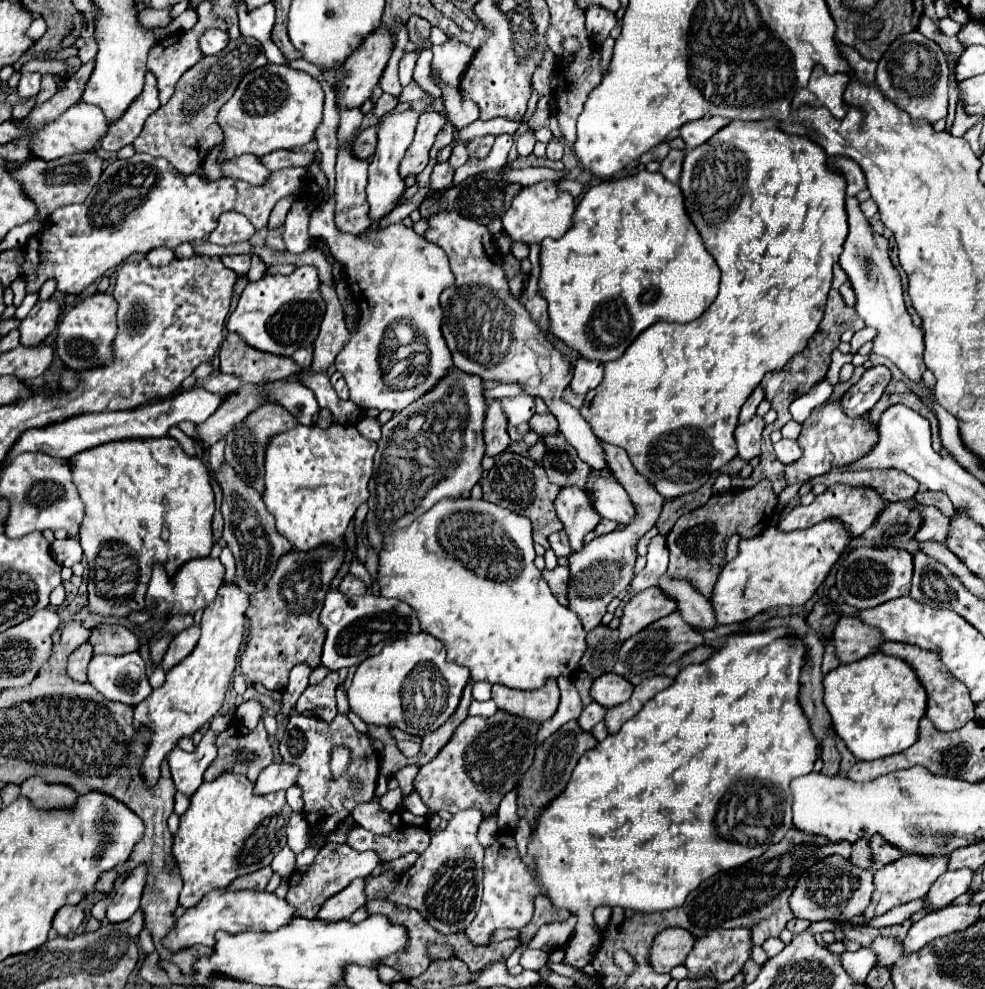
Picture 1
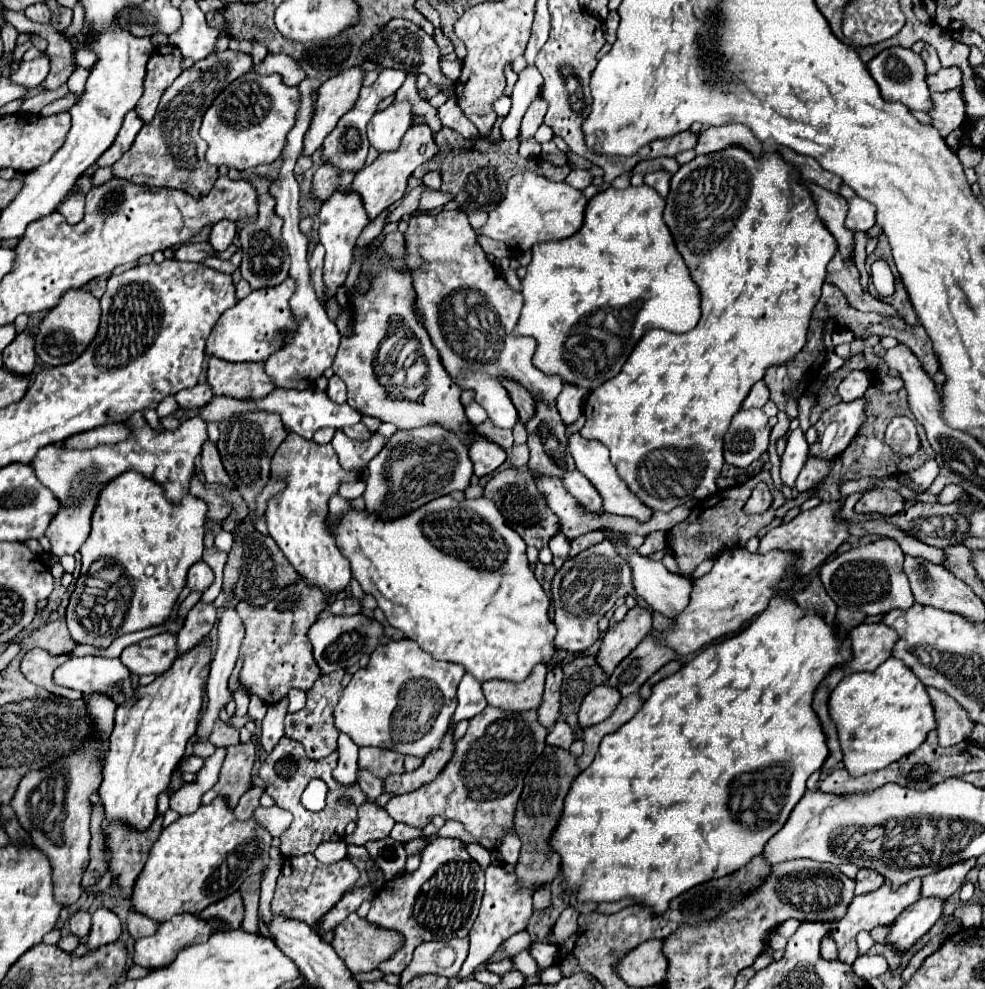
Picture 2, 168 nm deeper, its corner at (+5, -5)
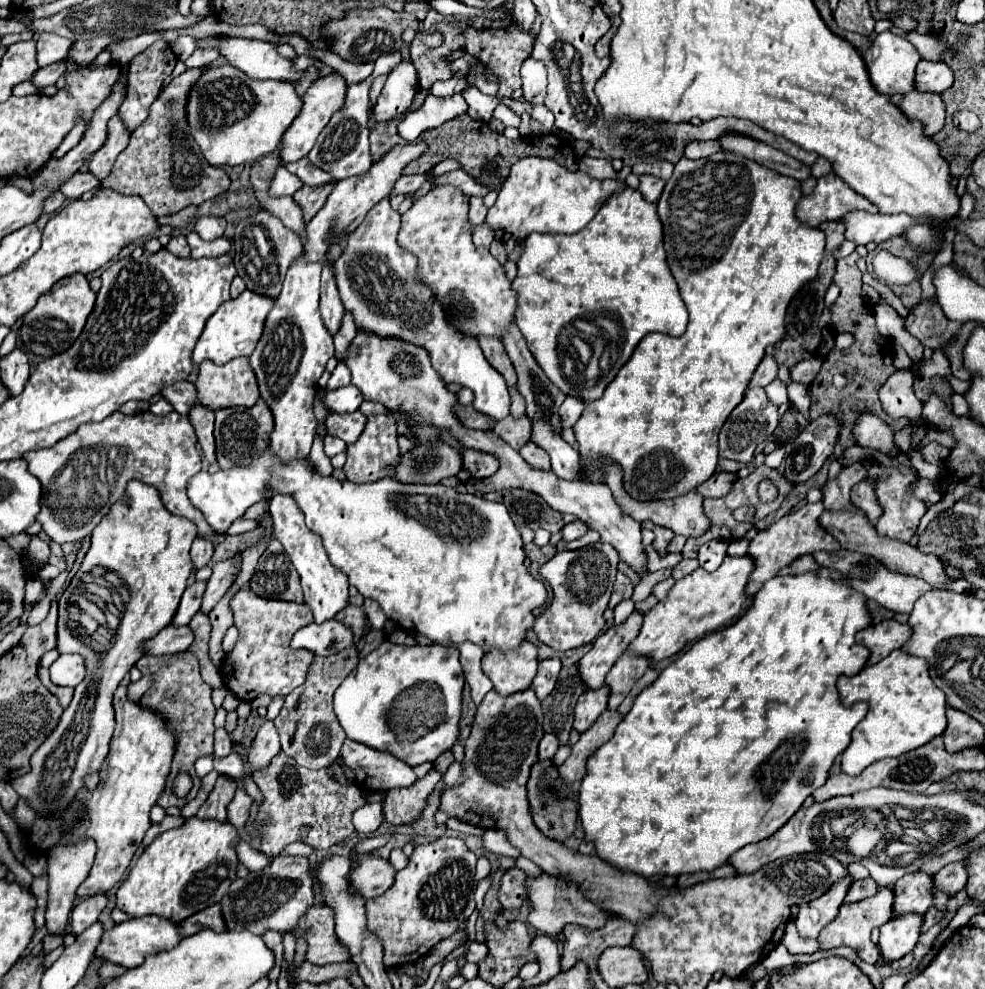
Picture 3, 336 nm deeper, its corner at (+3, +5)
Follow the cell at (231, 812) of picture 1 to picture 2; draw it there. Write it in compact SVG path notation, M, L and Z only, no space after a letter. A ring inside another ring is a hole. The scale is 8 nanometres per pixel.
M223 799L201 805L193 815L181 817L163 829L133 885L131 909L157 923L177 913L197 915L211 903L235 893L249 875L261 873L269 861L269 847L271 835L253 819L237 821Z

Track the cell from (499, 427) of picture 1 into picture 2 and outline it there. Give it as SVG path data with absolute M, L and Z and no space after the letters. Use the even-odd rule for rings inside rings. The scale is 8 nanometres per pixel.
M475 439L475 443L469 447L469 457L473 461L473 469L477 477L493 473L503 461L505 461L505 451L501 447L495 447L495 443L487 443L487 439Z

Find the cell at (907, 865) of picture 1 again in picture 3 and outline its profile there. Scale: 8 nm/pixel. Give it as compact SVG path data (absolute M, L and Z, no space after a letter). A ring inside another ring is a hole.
M891 887L879 889L873 897L867 897L865 901L843 903L841 909L839 909L839 915L835 917L835 921L829 923L829 925L821 931L821 935L819 935L821 949L833 949L833 947L847 945L847 947L853 947L863 961L875 965L877 959L879 959L879 949L877 949L877 945L871 941L871 931L873 931L875 927L885 925L891 917L893 917L893 889L891 889Z

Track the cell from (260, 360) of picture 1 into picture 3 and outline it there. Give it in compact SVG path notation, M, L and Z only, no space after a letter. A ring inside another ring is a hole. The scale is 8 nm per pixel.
M239 357L225 365L203 361L199 365L197 391L201 405L209 409L229 405L253 407L259 399L257 377L249 369L249 357Z

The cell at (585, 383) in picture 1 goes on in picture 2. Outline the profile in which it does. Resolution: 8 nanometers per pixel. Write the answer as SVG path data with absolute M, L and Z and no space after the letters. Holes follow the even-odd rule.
M563 387L563 391L557 397L557 409L561 415L561 421L565 425L571 425L579 419L583 407L585 407L585 399L587 399L589 391L579 391L577 387Z

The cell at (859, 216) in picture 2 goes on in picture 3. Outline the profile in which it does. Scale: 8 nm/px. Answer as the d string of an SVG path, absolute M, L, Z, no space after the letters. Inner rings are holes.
M835 175L817 179L817 187L809 197L801 197L797 205L797 217L807 225L819 225L823 221L841 219L851 211L869 211L877 213L877 207L855 193L845 181Z

